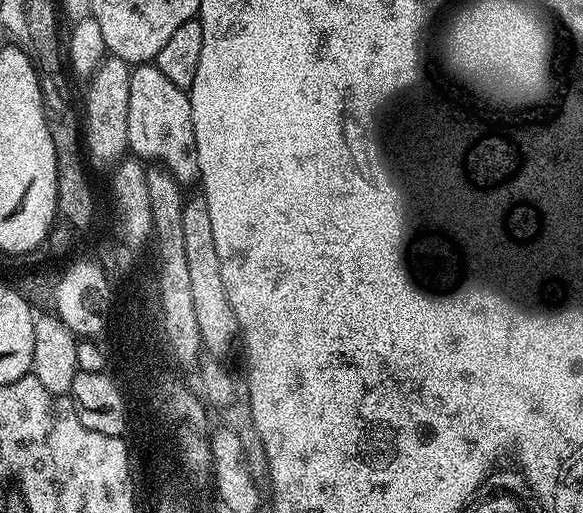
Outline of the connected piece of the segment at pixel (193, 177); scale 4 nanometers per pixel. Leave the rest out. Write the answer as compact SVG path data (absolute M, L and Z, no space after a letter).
M155 62L142 63L132 67L130 109L126 113L126 137L128 138L128 151L135 158L166 168L181 185L195 184L199 180L198 149L194 141L192 101L189 92L178 89L178 85L174 85L174 81L169 81L163 75L162 69L156 67Z

